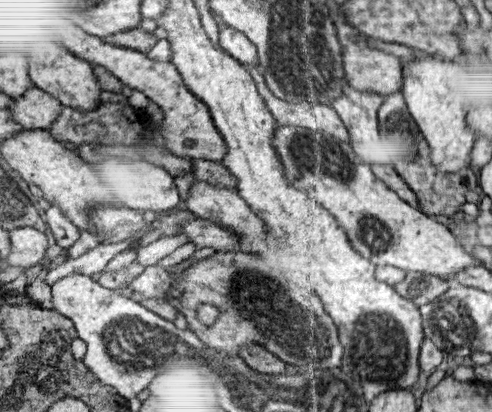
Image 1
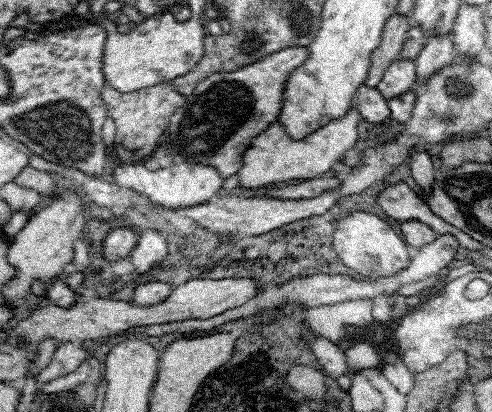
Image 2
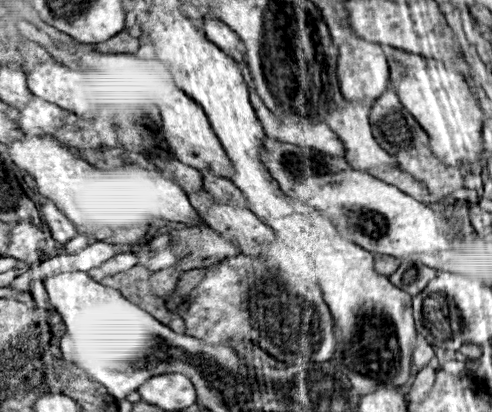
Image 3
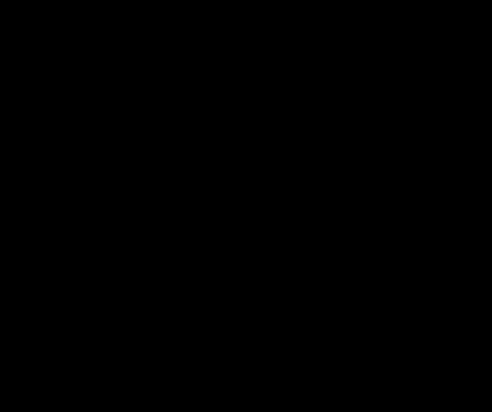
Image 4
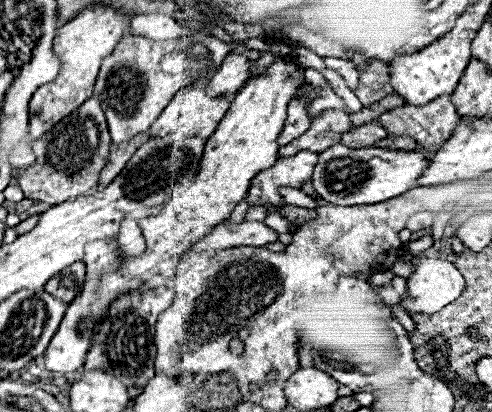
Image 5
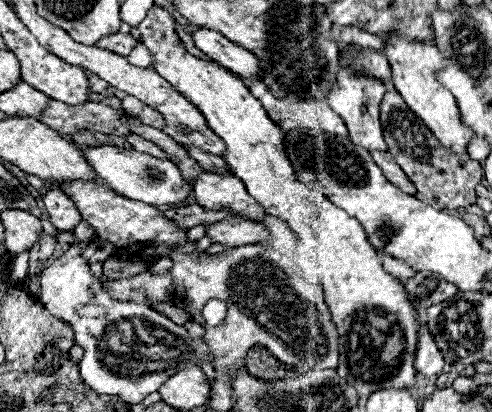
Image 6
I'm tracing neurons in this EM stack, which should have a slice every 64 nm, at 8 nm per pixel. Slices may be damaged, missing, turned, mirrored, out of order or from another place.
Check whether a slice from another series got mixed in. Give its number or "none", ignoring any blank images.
2

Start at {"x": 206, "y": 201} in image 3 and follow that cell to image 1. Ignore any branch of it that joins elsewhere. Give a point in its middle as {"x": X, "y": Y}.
{"x": 184, "y": 181}

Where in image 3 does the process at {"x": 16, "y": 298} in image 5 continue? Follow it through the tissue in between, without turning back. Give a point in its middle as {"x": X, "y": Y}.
{"x": 452, "y": 309}

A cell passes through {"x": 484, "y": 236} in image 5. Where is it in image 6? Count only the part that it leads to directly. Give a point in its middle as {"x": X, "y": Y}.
{"x": 21, "y": 227}

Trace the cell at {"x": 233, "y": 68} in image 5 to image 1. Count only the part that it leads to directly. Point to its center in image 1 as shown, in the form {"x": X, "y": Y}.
{"x": 232, "y": 41}

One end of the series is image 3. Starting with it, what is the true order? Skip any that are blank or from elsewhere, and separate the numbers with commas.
3, 1, 6, 5

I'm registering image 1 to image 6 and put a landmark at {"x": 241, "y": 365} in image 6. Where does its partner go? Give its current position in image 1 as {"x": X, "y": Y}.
{"x": 237, "y": 367}

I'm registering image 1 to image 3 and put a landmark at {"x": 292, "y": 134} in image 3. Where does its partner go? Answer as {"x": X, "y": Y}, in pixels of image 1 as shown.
{"x": 303, "y": 118}

